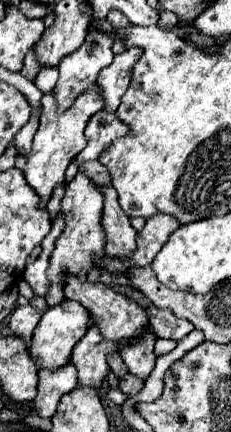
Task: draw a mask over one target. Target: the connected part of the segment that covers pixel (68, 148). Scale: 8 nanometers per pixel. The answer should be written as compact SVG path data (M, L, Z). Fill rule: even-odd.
M98 88L86 90L86 94L78 96L78 100L74 100L72 108L60 116L56 114L56 104L54 104L52 94L42 96L42 106L44 108L40 114L40 128L34 134L32 150L26 154L26 166L22 168L22 174L28 182L28 186L40 196L38 208L46 208L48 200L52 198L54 188L64 184L64 172L66 172L68 164L78 156L78 152L86 146L84 128L86 128L90 116L102 108L102 98L98 96Z

